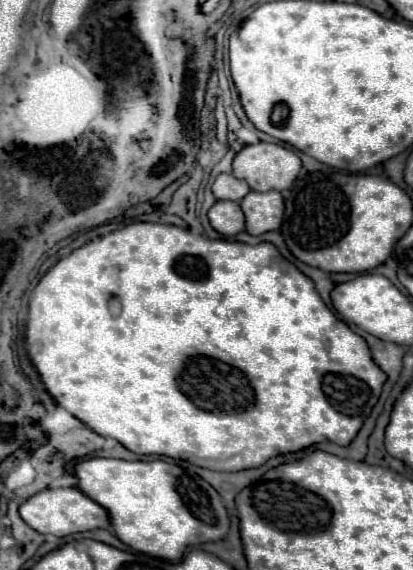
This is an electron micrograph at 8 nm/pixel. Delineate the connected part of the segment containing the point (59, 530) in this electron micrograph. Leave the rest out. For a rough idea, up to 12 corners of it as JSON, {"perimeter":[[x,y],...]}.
{"perimeter":[[76,487],[44,489],[18,507],[26,525],[64,537],[110,527]]}

